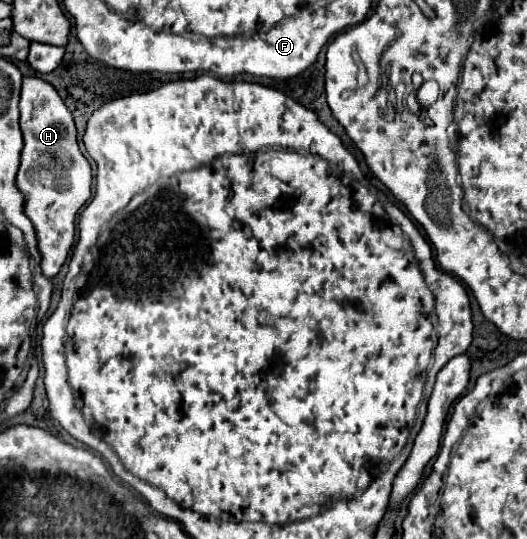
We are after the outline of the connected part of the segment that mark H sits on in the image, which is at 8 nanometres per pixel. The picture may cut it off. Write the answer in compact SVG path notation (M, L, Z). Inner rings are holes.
M24 77L20 95L20 129L24 133L18 189L26 197L26 215L38 235L42 273L54 277L68 257L76 235L76 213L92 195L92 169L76 143L76 127L56 89L38 79Z

